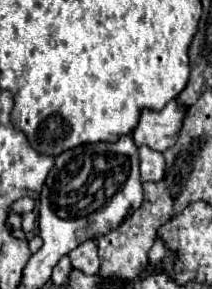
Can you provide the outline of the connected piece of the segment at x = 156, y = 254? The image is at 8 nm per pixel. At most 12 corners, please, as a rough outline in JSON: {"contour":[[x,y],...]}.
{"contour":[[155,241],[149,251],[149,267],[147,273],[163,261],[167,253],[161,241]]}

